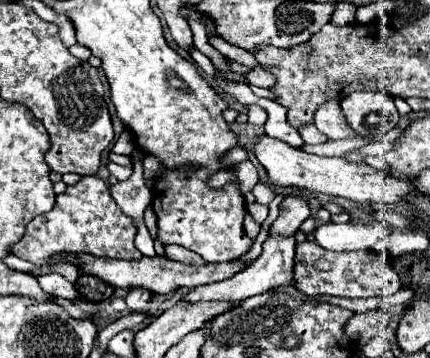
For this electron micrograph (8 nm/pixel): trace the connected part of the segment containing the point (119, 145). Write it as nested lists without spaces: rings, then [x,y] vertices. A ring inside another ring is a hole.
[[[124,131],[124,133],[116,139],[116,143],[114,143],[112,151],[114,151],[114,153],[120,153],[120,155],[130,155],[134,147],[136,147],[136,145],[134,145],[132,135],[130,135],[128,131]]]

